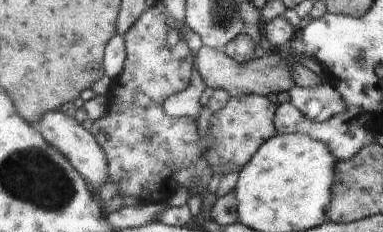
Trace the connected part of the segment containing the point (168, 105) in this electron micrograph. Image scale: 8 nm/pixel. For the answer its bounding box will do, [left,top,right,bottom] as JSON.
[163,54,206,119]

